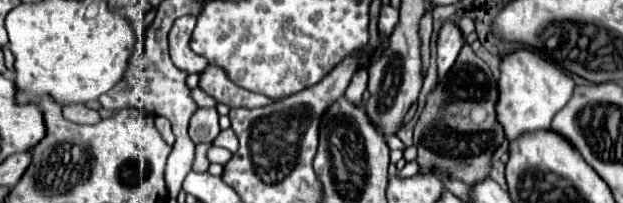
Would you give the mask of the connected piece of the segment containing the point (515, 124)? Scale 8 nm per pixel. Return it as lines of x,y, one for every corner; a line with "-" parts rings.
518,50
514,54
506,54
500,60
500,78
498,78
498,102
496,116
504,126
504,134
508,140
532,130
550,130
550,122
554,114
568,104
572,98
574,80
544,60
540,54
530,50

